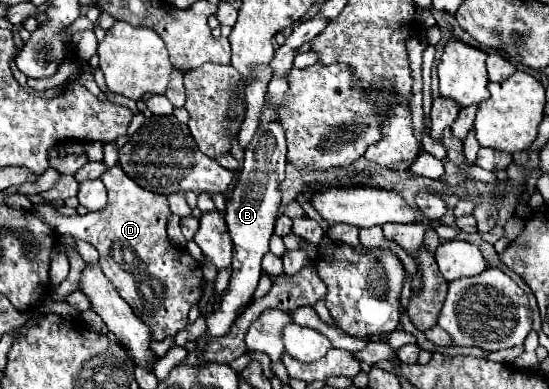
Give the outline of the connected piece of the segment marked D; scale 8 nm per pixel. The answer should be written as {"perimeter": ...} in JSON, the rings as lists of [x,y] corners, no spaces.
{"perimeter":[[[109,168],[101,182],[107,188],[109,202],[103,212],[89,212],[85,216],[59,216],[55,206],[41,204],[33,212],[59,234],[71,234],[93,244],[99,252],[99,266],[113,282],[119,296],[133,308],[133,312],[151,324],[155,340],[175,336],[189,320],[189,308],[201,298],[203,276],[199,264],[187,256],[183,248],[171,244],[167,236],[167,220],[171,216],[169,200],[163,194],[153,194],[139,188],[121,168]]]}

